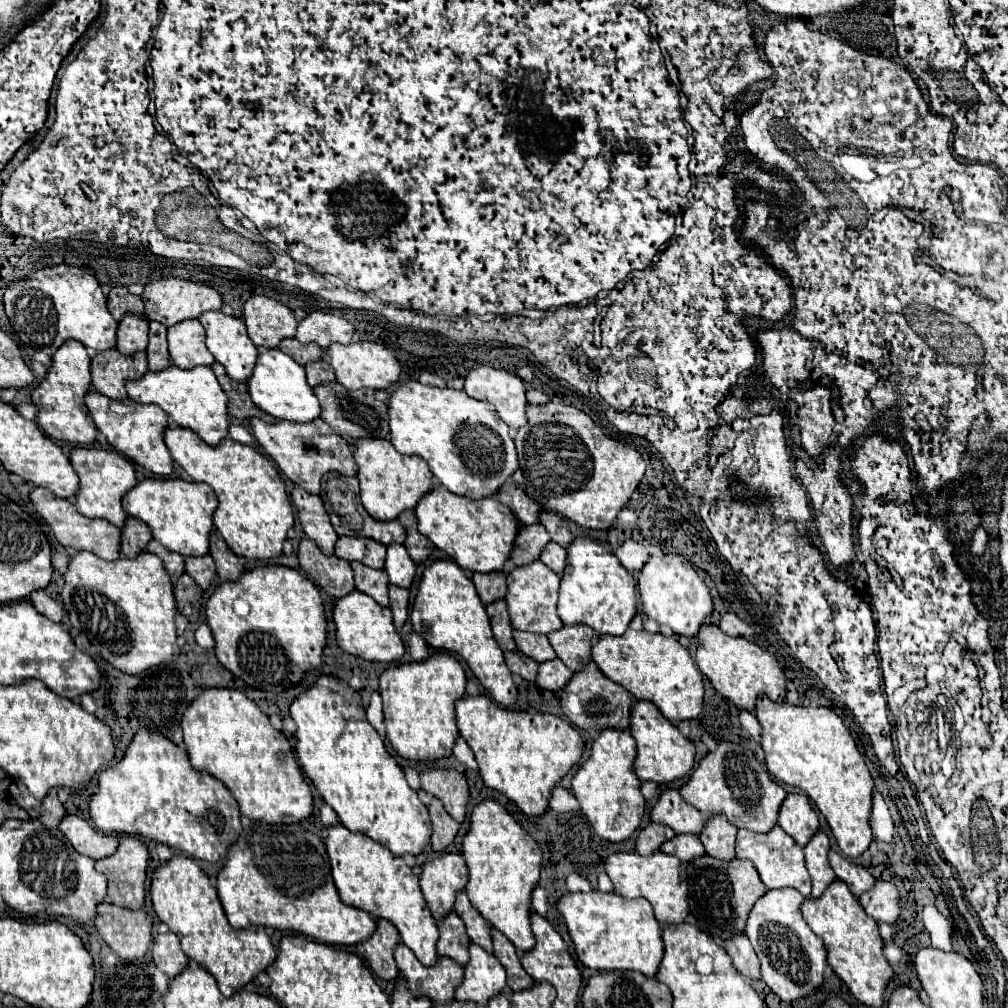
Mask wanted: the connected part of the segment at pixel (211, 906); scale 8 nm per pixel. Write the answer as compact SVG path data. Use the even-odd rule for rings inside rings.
M173 855L169 861L159 865L153 871L149 891L157 917L179 937L183 953L217 979L217 987L225 997L231 997L235 989L241 989L259 971L265 971L277 957L263 927L251 925L247 929L231 929L219 905L215 887L191 857Z

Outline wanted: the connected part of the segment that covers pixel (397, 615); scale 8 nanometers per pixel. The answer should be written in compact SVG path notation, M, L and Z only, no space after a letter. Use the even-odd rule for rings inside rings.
M389 585L389 609L393 611L393 625L397 629L403 627L407 619L407 607L409 607L409 591L397 585Z

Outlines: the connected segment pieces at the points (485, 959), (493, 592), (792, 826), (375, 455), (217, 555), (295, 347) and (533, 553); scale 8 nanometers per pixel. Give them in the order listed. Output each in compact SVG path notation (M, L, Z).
M469 943L469 963L463 967L463 981L455 987L455 999L475 1001L479 1007L485 1007L491 995L497 995L505 989L505 969L491 953L483 951L477 943Z
M497 571L497 573L473 573L471 579L477 587L477 593L479 593L483 605L487 605L495 599L501 599L507 593L505 573L501 573L501 571Z
M789 793L781 803L777 823L801 847L809 841L809 837L813 837L815 829L819 829L819 819L813 807L809 805L809 799L797 793Z
M357 439L351 445L351 451L357 463L357 479L361 483L361 503L375 519L389 521L405 509L415 509L423 493L433 487L427 463L415 455L403 457L403 453L399 453L387 439Z
M217 531L211 533L209 537L209 553L215 559L217 565L217 575L221 581L233 581L239 579L239 575L243 573L241 561L239 557L227 547L227 543L223 541L223 537L219 537Z
M287 337L279 343L279 349L283 349L283 353L287 353L289 357L293 357L299 365L307 365L311 361L317 361L323 357L323 351L319 345L315 343L299 343L295 337Z
M533 523L533 525L519 525L517 529L517 539L515 539L515 547L509 555L509 561L519 567L519 565L527 565L531 561L535 561L543 549L543 545L547 545L549 535L545 531L545 527L541 523Z

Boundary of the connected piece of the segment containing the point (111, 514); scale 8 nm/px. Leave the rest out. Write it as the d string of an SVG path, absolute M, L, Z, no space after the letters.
M73 447L69 453L69 461L79 475L79 491L75 495L75 507L85 517L107 519L113 525L121 525L125 521L125 511L121 507L121 497L137 483L133 465L115 451L95 449L95 447Z

